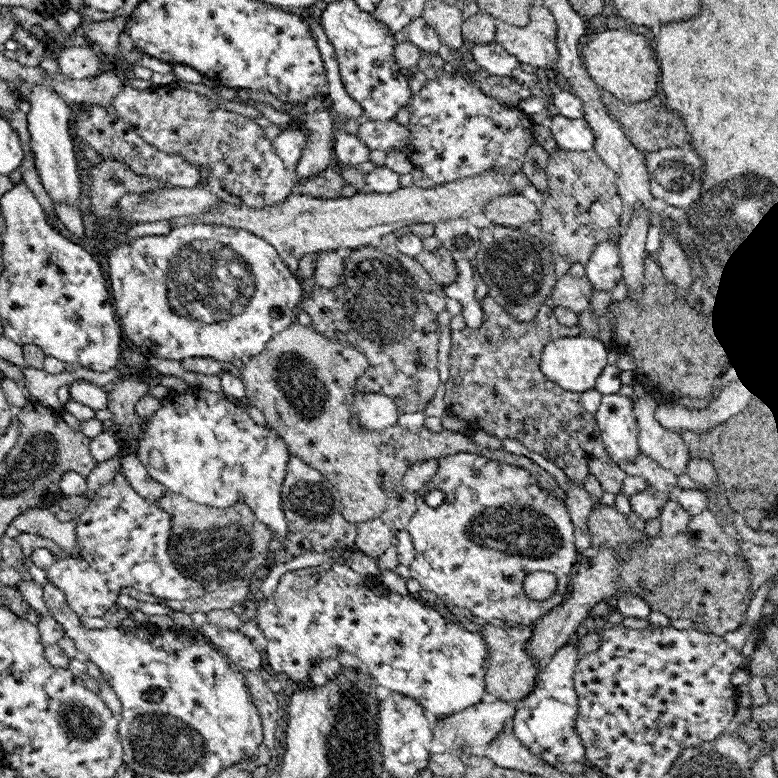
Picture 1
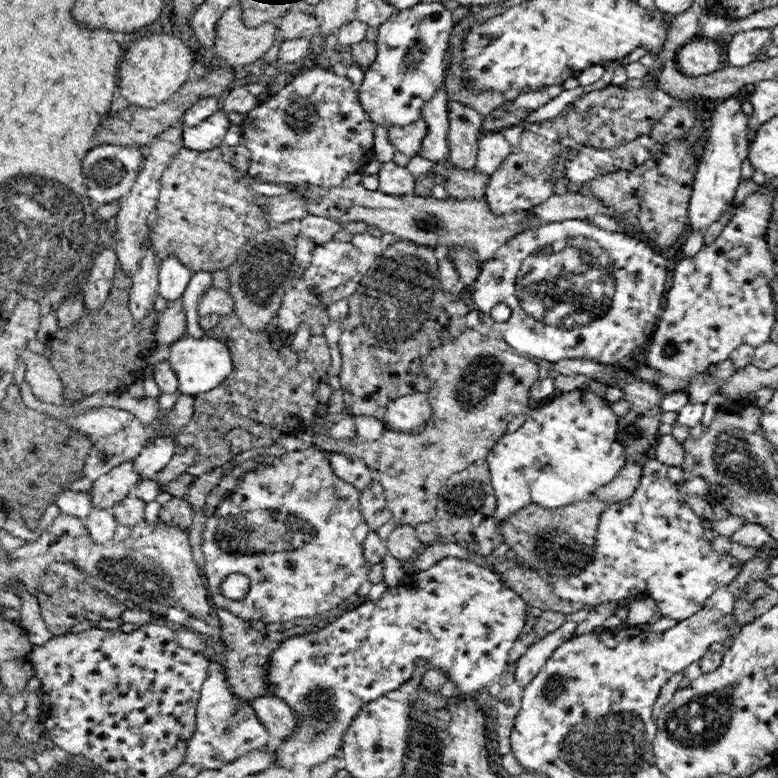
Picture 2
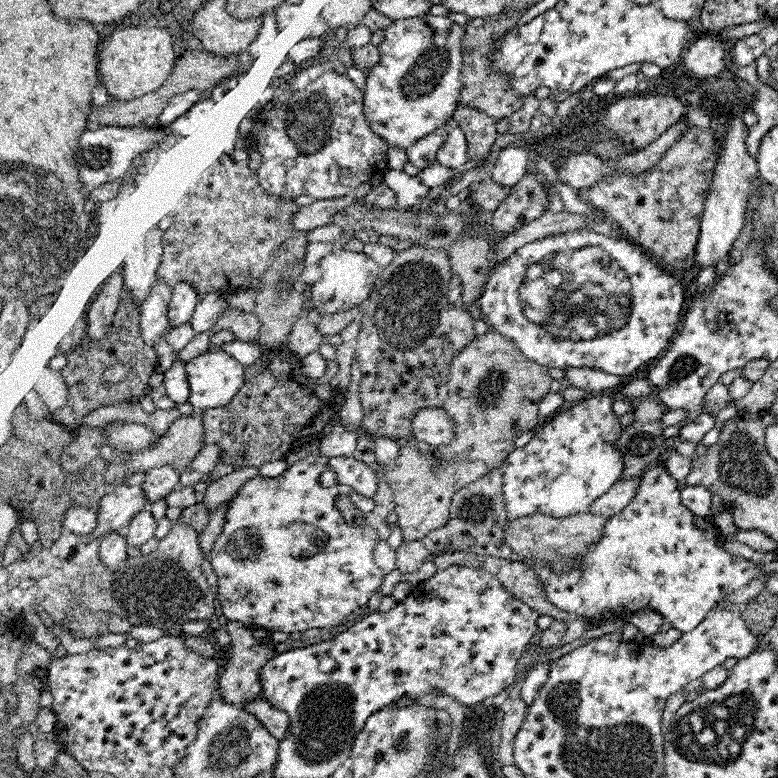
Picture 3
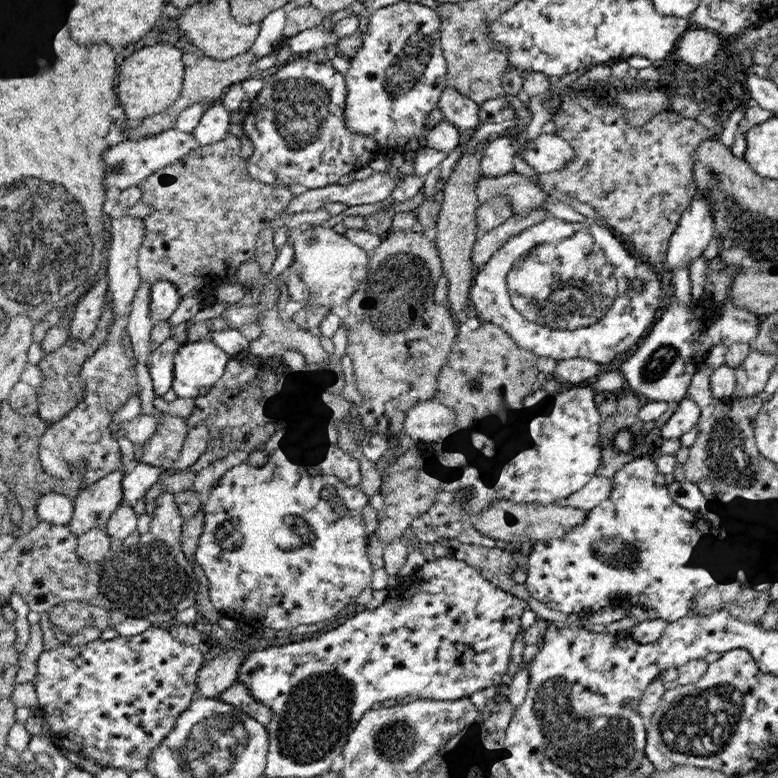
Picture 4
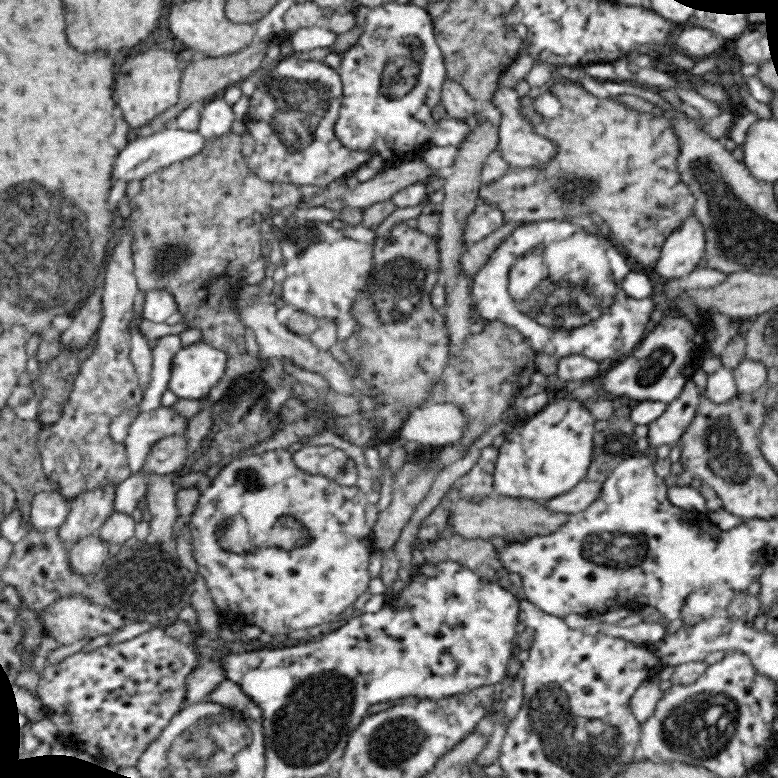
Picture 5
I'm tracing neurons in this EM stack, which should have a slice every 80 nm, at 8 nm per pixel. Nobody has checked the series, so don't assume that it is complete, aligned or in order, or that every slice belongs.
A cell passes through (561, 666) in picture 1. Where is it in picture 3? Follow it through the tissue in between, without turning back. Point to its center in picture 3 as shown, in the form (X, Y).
(231, 744)

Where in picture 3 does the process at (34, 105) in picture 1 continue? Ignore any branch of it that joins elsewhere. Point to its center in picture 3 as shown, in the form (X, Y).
(725, 214)

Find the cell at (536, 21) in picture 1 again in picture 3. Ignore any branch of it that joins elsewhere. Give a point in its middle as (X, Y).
(222, 35)

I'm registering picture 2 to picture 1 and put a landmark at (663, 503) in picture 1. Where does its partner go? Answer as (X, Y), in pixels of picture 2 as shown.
(114, 503)

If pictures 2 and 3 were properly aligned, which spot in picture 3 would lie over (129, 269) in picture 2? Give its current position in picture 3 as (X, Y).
(141, 279)

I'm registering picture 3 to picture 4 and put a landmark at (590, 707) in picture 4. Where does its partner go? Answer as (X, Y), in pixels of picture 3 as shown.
(601, 716)

